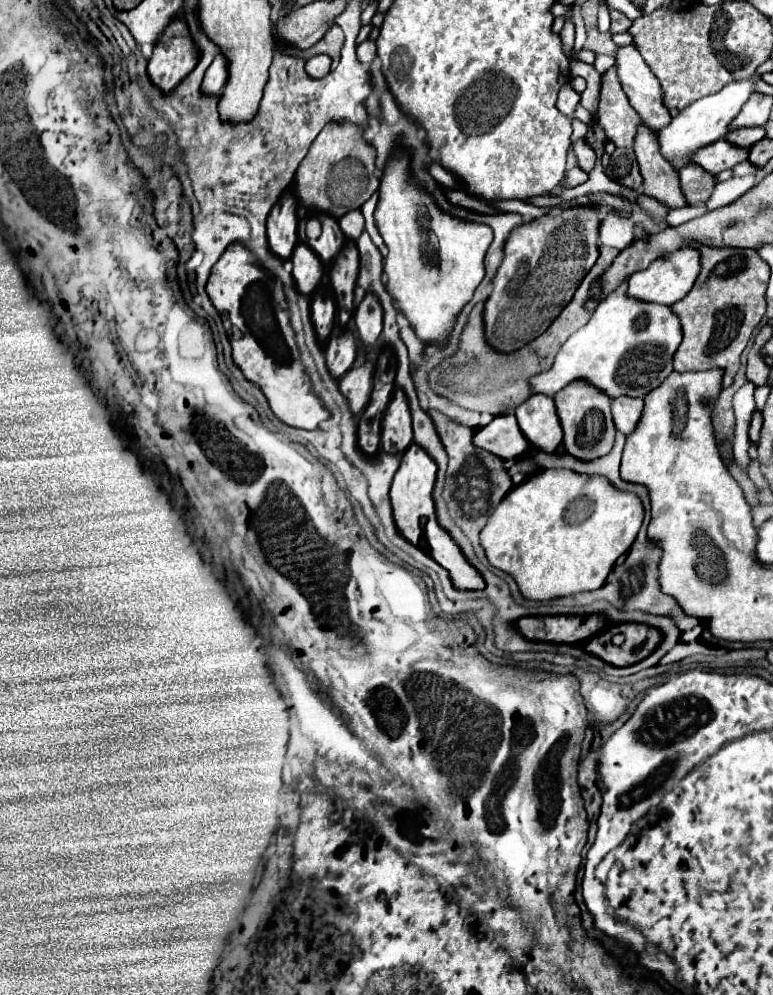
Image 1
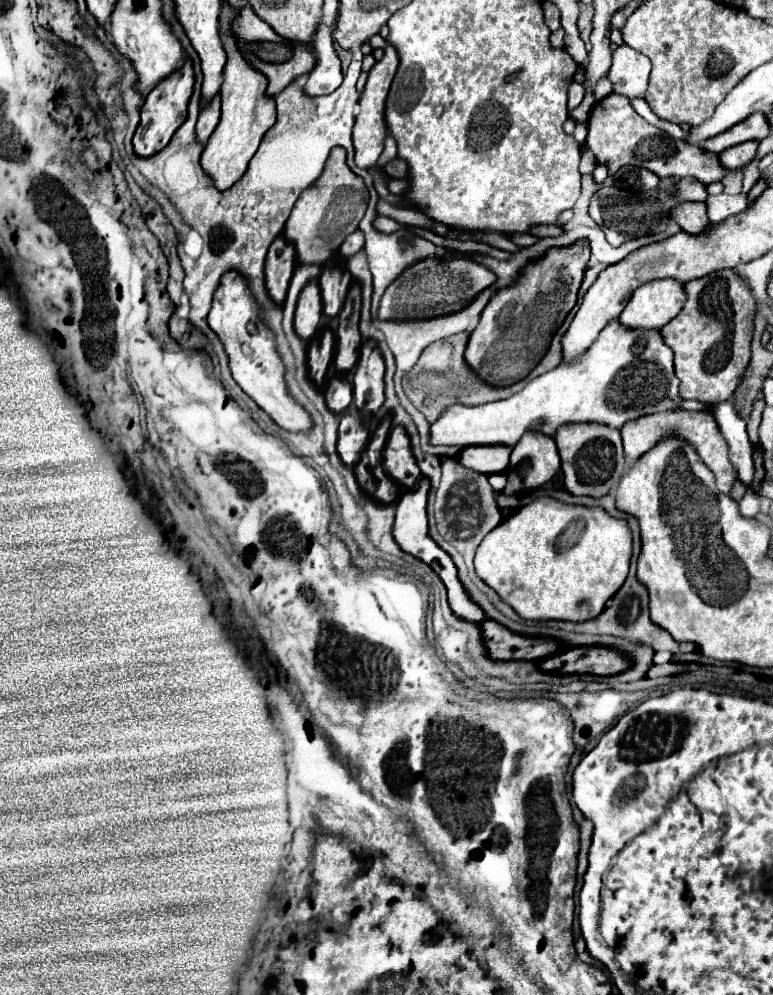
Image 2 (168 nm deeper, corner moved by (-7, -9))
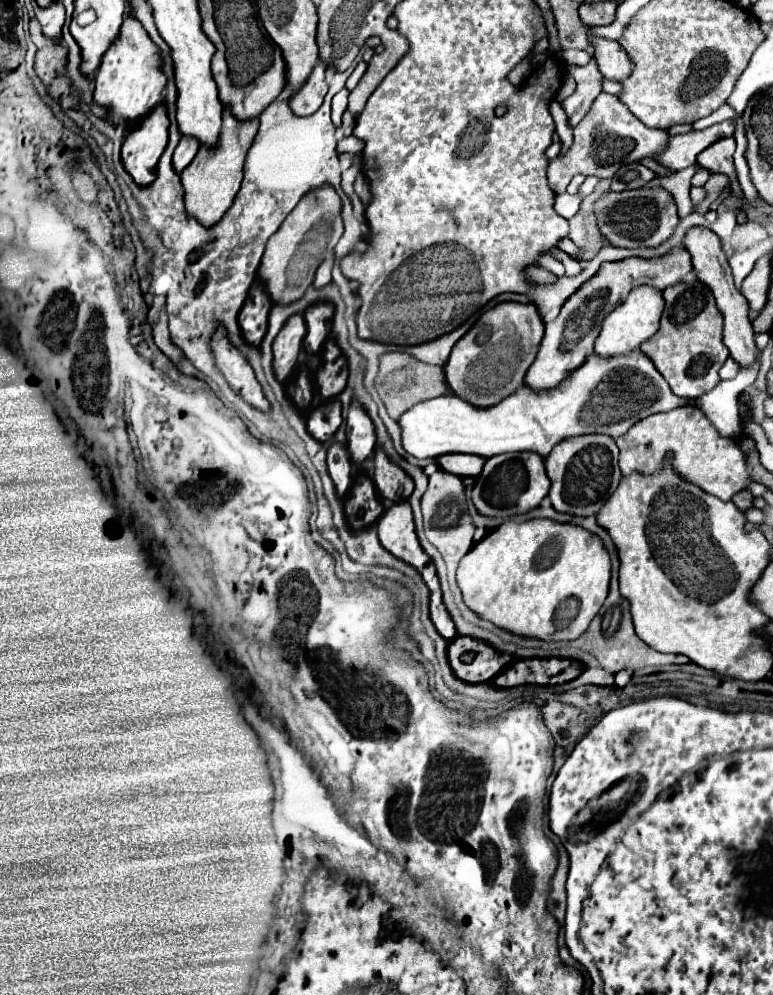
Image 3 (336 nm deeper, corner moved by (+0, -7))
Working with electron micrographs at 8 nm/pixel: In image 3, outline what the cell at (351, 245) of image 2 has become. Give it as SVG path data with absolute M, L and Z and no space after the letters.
M325 260L319 268L317 268L317 276L315 276L315 282L313 286L319 290L319 288L325 288L329 282L331 282L331 266L333 266L333 260Z

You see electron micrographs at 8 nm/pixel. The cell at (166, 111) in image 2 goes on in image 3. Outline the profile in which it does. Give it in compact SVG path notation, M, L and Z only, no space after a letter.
M157 106L149 118L135 126L121 148L123 168L139 186L149 186L155 180L155 166L167 146L169 118L165 106Z

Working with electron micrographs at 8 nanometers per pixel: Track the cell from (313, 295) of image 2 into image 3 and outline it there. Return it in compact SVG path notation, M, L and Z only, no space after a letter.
M293 316L273 340L273 372L279 382L285 382L287 376L291 374L301 352L303 336L305 336L305 322L301 316Z

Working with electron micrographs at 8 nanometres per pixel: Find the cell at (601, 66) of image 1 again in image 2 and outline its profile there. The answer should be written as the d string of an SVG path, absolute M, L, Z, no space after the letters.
M605 76L599 81L594 90L594 96L596 98L596 101L602 100L602 98L610 94L612 90L613 90L612 83L610 82L608 76Z

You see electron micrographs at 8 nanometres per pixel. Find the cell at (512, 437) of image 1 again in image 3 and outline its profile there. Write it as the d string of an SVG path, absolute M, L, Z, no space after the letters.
M445 454L437 458L437 464L441 470L453 474L453 476L477 476L481 472L481 466L485 464L485 460L481 458L473 458L473 454Z

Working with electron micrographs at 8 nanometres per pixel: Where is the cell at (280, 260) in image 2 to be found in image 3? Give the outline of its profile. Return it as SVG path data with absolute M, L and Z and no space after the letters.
M255 280L255 284L249 290L249 298L245 300L245 306L239 314L239 326L243 332L243 340L249 346L259 348L265 332L267 332L267 318L269 318L271 302L265 290L261 288L261 282Z

